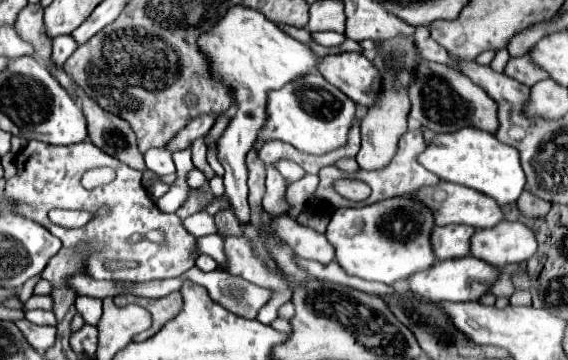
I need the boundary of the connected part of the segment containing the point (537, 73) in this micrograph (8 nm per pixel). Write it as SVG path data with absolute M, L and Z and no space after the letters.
M527 51L523 57L513 57L509 59L509 63L505 65L505 73L513 79L517 79L519 83L531 87L535 85L537 81L543 81L547 79L549 75L545 73L545 69L541 69L537 63L531 61L531 53Z

